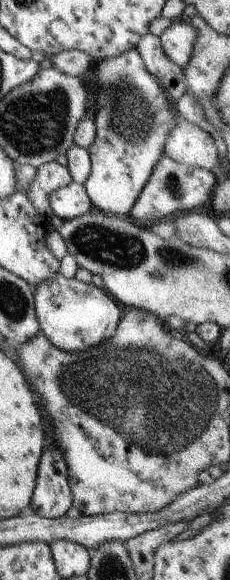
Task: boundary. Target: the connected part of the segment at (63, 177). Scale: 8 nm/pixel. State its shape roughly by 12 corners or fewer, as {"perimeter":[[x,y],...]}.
{"perimeter":[[49,161],[36,168],[25,194],[52,216],[50,194],[71,181],[67,167]]}

